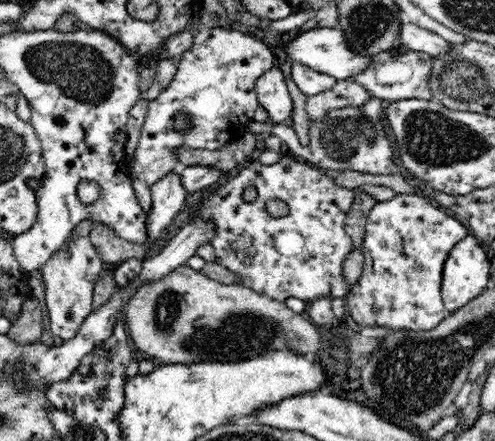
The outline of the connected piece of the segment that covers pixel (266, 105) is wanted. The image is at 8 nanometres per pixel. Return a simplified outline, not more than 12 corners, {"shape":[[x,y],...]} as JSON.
{"shape":[[279,67],[256,82],[269,122],[292,115],[294,102]]}

